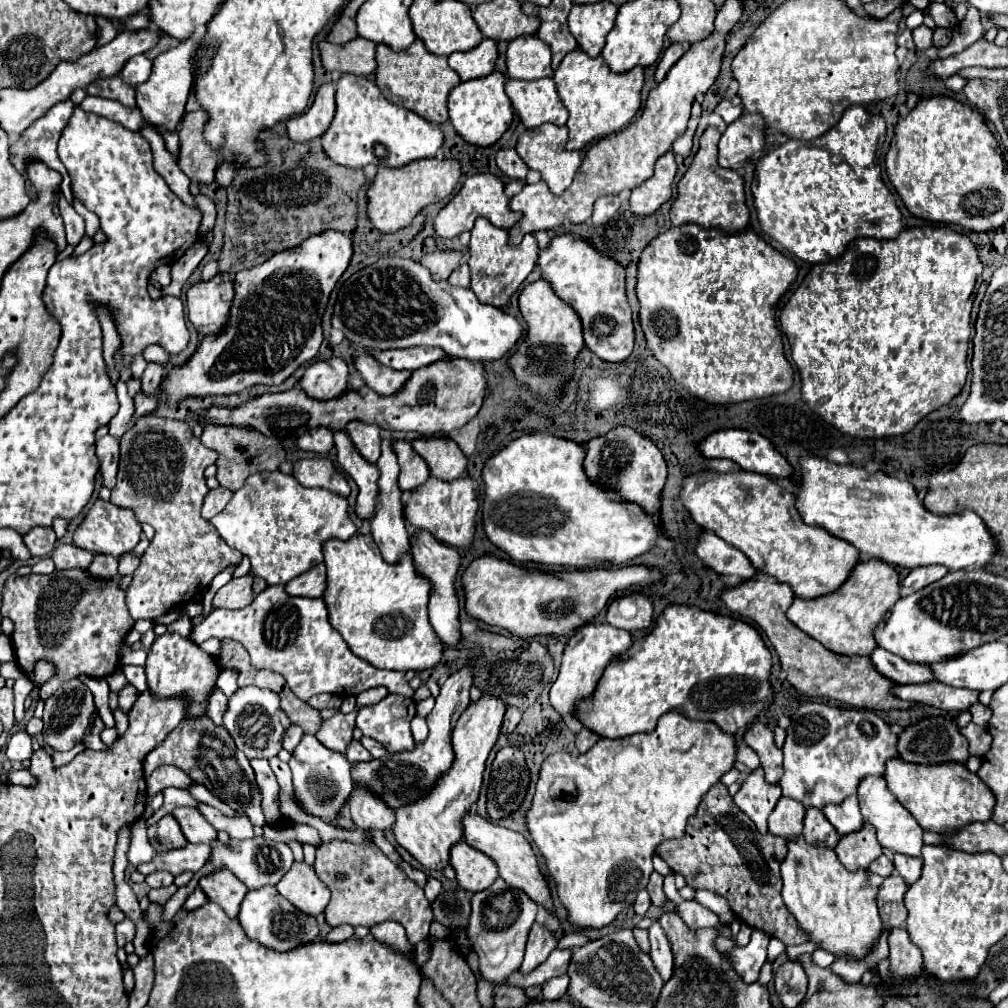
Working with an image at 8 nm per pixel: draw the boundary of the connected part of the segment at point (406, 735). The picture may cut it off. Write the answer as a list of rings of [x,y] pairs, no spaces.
[[[388,695],[380,703],[360,709],[356,717],[356,727],[364,735],[382,743],[382,747],[392,755],[416,747],[410,731],[410,721],[414,719],[414,715],[414,699],[402,695]]]

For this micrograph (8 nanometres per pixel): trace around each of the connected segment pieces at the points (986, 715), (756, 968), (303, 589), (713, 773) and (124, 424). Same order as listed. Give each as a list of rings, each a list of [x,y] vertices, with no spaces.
[[[977,702],[969,708],[969,712],[972,715],[972,722],[980,726],[988,726],[988,723],[992,717],[992,711],[989,706]]]
[[[752,931],[752,941],[746,947],[734,947],[732,951],[724,953],[744,983],[752,985],[758,981],[760,969],[766,961],[768,941],[770,937],[764,931]]]
[[[324,563],[308,569],[300,577],[286,583],[286,593],[294,597],[322,597],[326,589],[326,567]]]
[[[664,713],[658,719],[658,725],[652,733],[642,733],[642,735],[630,735],[630,737],[622,737],[622,739],[600,739],[588,753],[572,757],[570,753],[552,753],[544,763],[542,763],[542,771],[540,771],[540,779],[536,785],[536,795],[534,795],[534,803],[532,809],[528,811],[528,829],[530,835],[534,839],[534,843],[538,845],[540,853],[546,859],[546,867],[550,871],[550,877],[556,883],[556,891],[558,891],[558,899],[562,901],[562,905],[566,905],[568,913],[570,913],[570,921],[580,925],[580,927],[592,927],[592,929],[602,929],[606,925],[610,925],[616,915],[630,907],[636,899],[636,893],[640,889],[644,889],[648,885],[648,877],[652,873],[652,855],[656,845],[660,845],[666,839],[678,839],[684,835],[686,829],[686,821],[688,817],[692,817],[696,813],[696,807],[700,805],[702,797],[708,793],[708,789],[718,783],[718,779],[732,769],[736,759],[736,737],[724,733],[716,723],[708,723],[708,721],[692,721],[680,713]]]
[[[118,381],[116,385],[116,393],[118,393],[118,401],[120,401],[120,411],[116,413],[116,417],[110,421],[110,435],[118,437],[118,441],[122,439],[122,435],[132,429],[134,421],[132,421],[132,399],[126,391],[126,383]]]

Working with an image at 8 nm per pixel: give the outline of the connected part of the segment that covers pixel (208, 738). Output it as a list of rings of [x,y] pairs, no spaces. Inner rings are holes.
[[[182,719],[180,725],[146,757],[144,761],[144,773],[146,777],[160,765],[174,765],[178,769],[184,769],[194,781],[202,783],[206,789],[210,789],[216,797],[226,801],[234,811],[246,815],[254,825],[266,825],[264,813],[260,809],[262,797],[260,789],[256,789],[256,777],[254,769],[236,749],[230,733],[224,727],[218,727],[212,723],[212,719]]]

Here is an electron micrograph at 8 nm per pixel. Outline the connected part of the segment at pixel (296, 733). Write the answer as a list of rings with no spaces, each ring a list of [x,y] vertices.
[[[292,725],[292,727],[286,731],[286,735],[284,735],[284,749],[292,753],[292,751],[296,749],[296,745],[300,743],[302,737],[304,737],[304,731],[302,731],[298,725]]]

